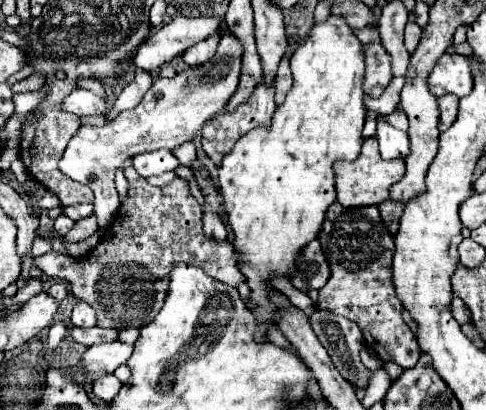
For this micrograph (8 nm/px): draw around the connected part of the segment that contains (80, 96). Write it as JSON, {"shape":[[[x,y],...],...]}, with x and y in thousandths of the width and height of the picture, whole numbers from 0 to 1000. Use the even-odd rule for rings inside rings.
{"shape":[[[154,217],[150,227],[142,227],[134,237],[130,266],[150,276],[150,280],[163,280],[163,285],[175,285],[175,280],[216,280],[220,251],[208,237],[200,237],[195,227],[179,222],[179,217]]]}

